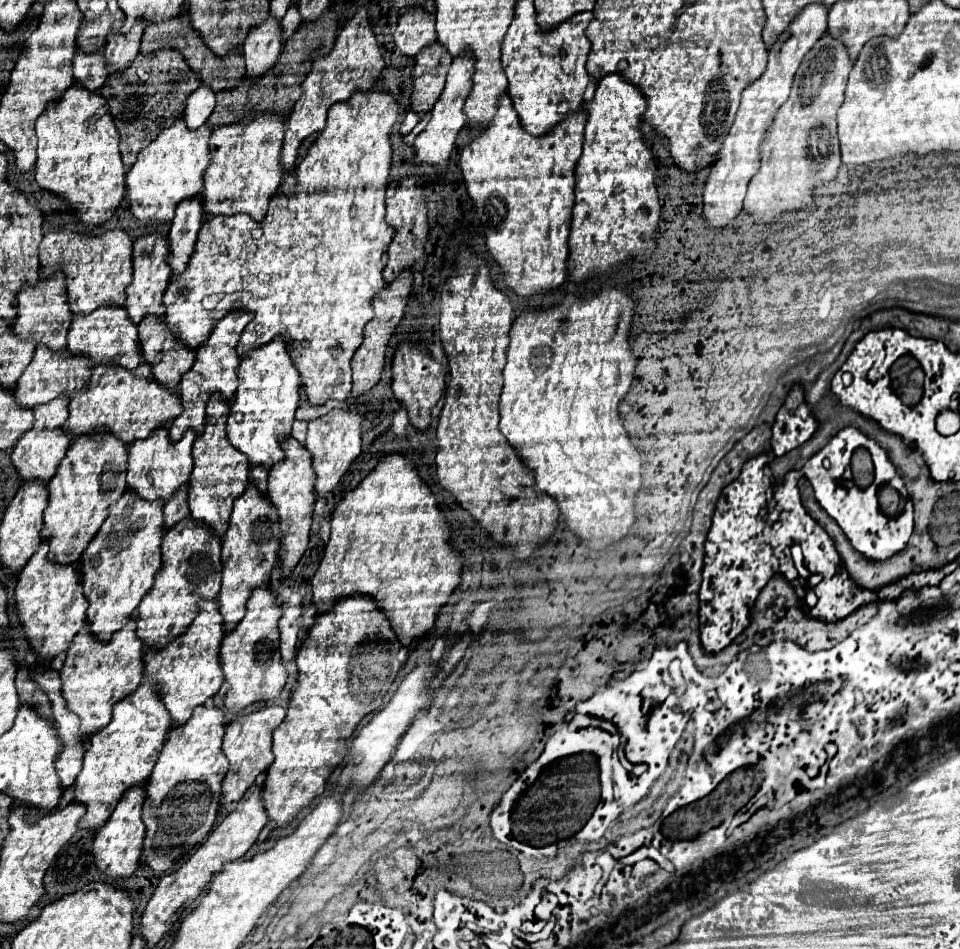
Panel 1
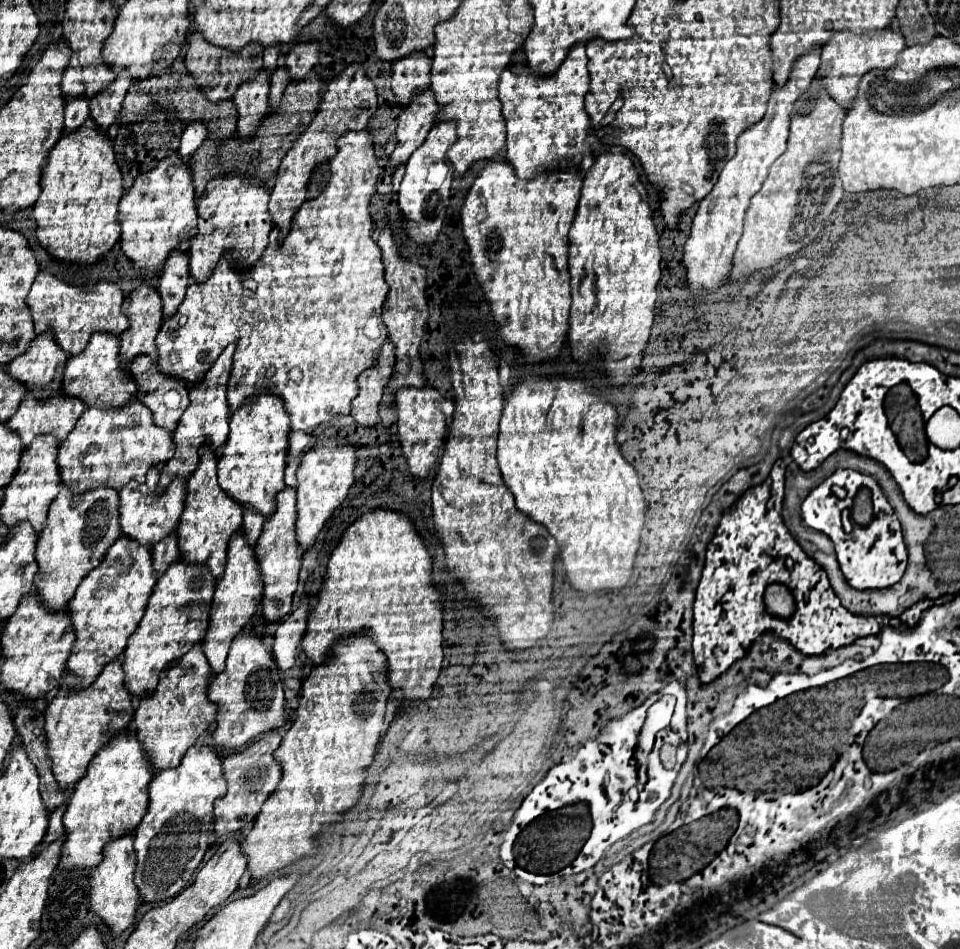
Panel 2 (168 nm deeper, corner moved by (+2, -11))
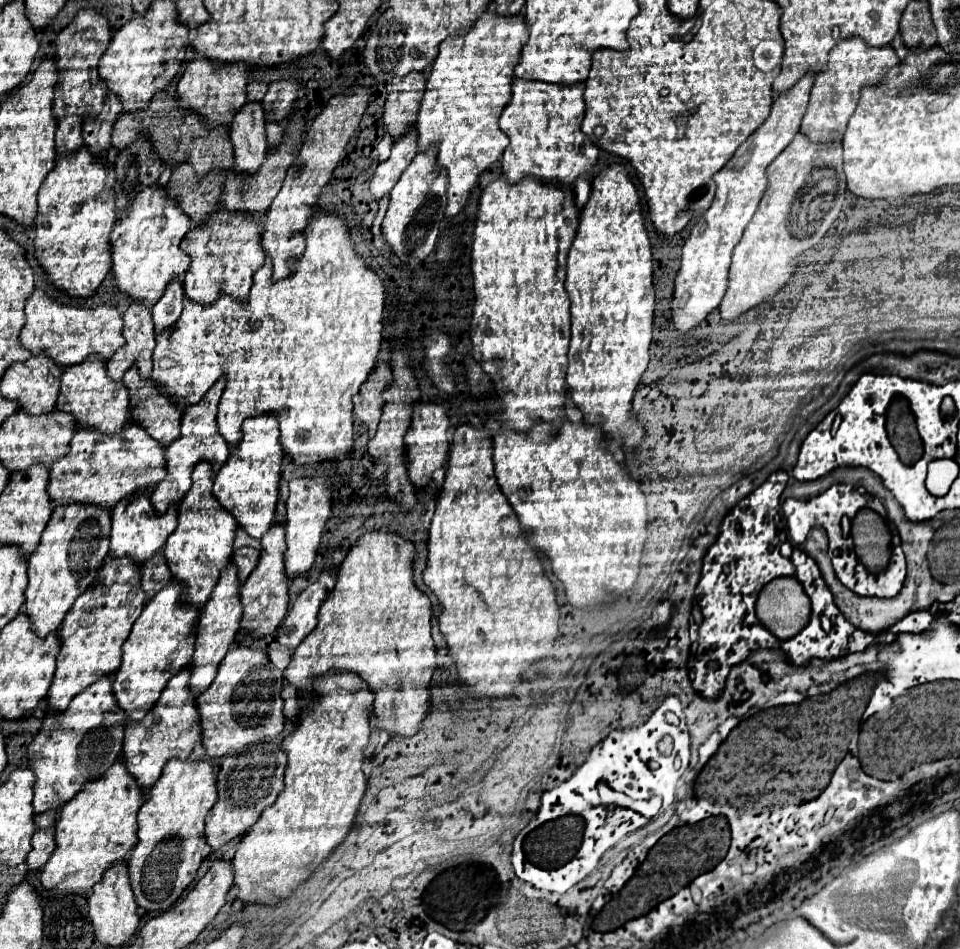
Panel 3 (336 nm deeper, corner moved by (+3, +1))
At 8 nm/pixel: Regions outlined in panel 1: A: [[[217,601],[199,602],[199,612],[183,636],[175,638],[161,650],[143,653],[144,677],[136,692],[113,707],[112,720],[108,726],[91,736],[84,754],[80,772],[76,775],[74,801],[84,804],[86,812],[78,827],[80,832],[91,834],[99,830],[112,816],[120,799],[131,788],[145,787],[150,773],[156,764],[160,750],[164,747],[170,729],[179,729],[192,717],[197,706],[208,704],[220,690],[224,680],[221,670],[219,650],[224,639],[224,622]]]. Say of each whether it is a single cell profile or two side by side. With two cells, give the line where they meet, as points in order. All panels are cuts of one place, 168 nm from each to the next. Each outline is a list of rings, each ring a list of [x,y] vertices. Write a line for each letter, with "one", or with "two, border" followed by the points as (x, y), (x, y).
A: two, border (144, 676), (151, 681), (154, 691), (167, 711), (171, 728)

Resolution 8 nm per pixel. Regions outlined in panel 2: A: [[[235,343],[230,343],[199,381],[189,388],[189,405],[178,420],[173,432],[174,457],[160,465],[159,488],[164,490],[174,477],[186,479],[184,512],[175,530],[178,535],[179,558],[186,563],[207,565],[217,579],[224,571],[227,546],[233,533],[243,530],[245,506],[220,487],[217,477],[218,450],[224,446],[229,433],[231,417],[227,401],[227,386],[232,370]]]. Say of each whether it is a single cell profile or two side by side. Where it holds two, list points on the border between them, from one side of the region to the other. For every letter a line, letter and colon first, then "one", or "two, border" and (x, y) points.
A: two, border (217, 451), (208, 443), (204, 443), (198, 449), (197, 466), (186, 479)

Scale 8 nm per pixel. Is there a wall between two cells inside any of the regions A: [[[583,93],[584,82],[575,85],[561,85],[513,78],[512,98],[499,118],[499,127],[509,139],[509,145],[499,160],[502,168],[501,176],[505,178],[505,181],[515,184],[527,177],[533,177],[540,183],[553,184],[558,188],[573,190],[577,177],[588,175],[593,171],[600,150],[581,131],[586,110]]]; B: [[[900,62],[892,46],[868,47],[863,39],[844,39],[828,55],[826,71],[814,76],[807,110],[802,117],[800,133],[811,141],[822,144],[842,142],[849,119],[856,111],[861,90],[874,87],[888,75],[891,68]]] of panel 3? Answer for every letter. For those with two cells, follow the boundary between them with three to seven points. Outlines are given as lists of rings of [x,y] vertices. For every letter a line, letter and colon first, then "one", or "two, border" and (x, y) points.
A: one
B: one

